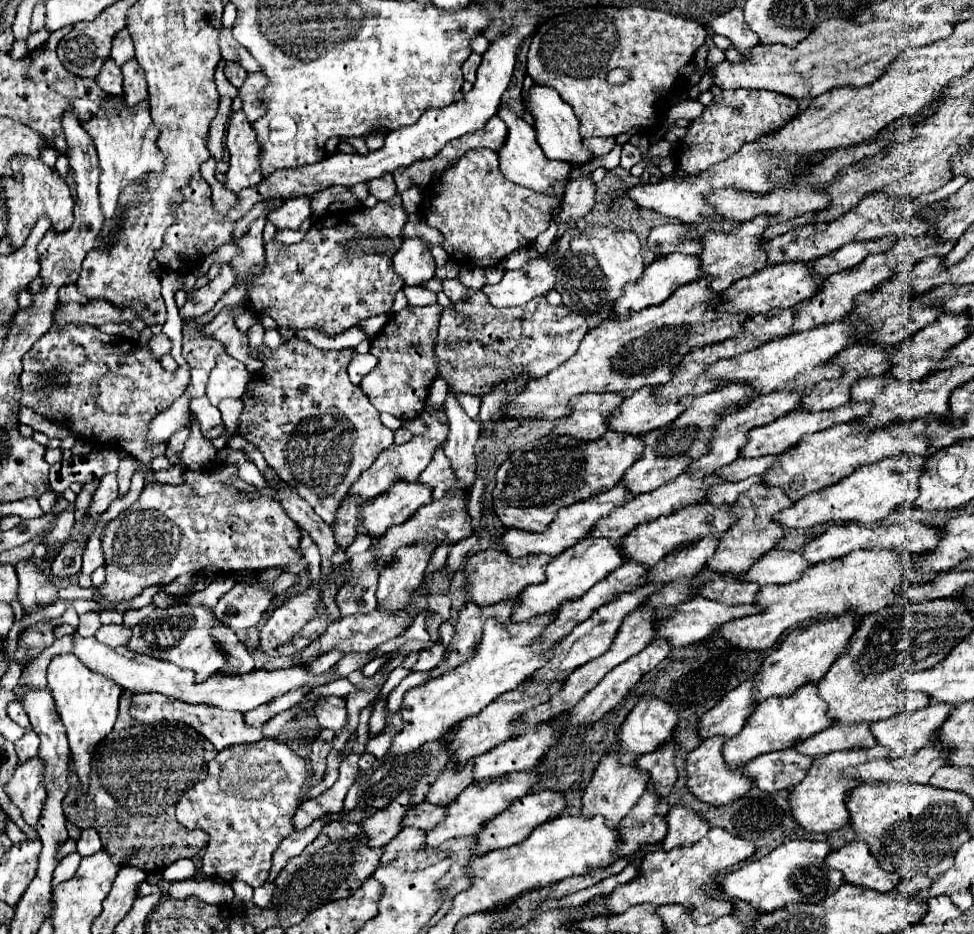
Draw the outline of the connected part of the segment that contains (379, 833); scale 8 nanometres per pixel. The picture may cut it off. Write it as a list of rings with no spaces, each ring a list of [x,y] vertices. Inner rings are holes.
[[[400,794],[386,808],[378,810],[368,818],[362,818],[360,828],[364,830],[364,836],[368,838],[370,848],[386,846],[400,832],[400,822],[406,810],[410,808],[408,800],[410,800],[410,794]]]

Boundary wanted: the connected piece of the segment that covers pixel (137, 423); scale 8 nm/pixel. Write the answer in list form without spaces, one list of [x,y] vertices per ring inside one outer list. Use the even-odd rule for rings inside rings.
[[[68,326],[64,330],[50,328],[48,334],[44,334],[32,350],[24,354],[22,364],[22,406],[70,428],[72,434],[84,442],[94,446],[118,446],[132,452],[134,458],[146,464],[166,452],[166,442],[148,444],[148,424],[156,414],[170,408],[190,384],[188,364],[168,372],[152,356],[148,346],[140,346],[138,342],[130,342],[122,336],[110,338],[92,326]],[[106,374],[126,376],[136,382],[136,394],[132,400],[126,400],[126,412],[106,412],[98,404],[98,384]]]

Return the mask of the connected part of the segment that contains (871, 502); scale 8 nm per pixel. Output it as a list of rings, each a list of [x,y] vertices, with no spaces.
[[[900,454],[884,458],[876,464],[866,464],[854,474],[846,476],[844,480],[812,492],[798,502],[794,502],[790,508],[778,512],[774,518],[778,524],[788,528],[814,528],[818,524],[844,524],[844,522],[878,522],[886,518],[892,510],[912,502],[916,498],[918,490],[918,478],[924,472],[924,456],[918,454]]]

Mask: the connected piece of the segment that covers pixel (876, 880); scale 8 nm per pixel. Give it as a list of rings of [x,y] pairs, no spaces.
[[[850,842],[836,852],[826,856],[826,864],[842,872],[844,882],[852,886],[864,886],[876,892],[890,892],[896,888],[900,878],[896,874],[884,872],[876,866],[876,860],[870,856],[864,842]]]

